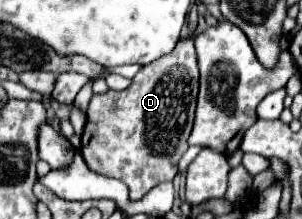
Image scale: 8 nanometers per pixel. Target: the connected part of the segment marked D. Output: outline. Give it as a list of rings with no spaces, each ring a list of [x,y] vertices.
[[[183,37],[169,55],[161,57],[159,61],[153,61],[151,65],[141,67],[127,89],[93,95],[87,107],[87,125],[81,135],[81,155],[87,167],[99,175],[123,181],[129,187],[131,201],[141,199],[147,191],[151,191],[155,185],[163,181],[173,181],[173,177],[177,175],[177,163],[189,147],[187,137],[193,129],[197,89],[199,69],[193,39]]]

